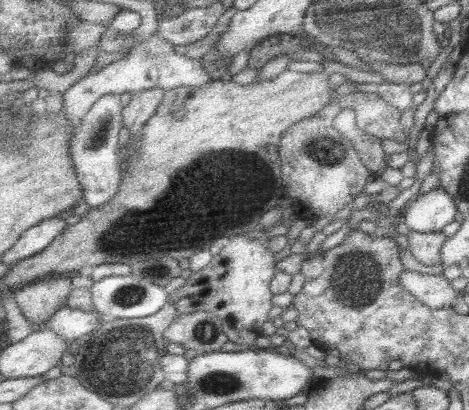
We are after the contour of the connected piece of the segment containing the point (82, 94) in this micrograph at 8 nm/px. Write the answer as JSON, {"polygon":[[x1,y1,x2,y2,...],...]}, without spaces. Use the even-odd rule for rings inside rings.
{"polygon":[[155,34,152,38,141,41,138,46,130,48,126,57,105,66,96,73,85,75,65,92,65,103,62,110,65,118,71,124,78,124,88,114,94,103,105,94,116,93,124,96,127,92,135,94,143,90,148,91,157,88,167,91,177,86,200,88,214,80,208,73,204,72,204,68,200,66,197,60,192,60,180,52,176,53,174,47]]}

